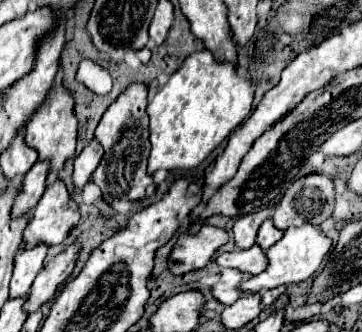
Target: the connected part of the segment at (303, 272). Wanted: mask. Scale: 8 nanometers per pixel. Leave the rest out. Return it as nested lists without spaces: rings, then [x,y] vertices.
[[[306,223],[302,227],[286,229],[284,231],[284,237],[280,241],[276,241],[276,245],[272,245],[266,251],[268,267],[260,275],[254,275],[254,277],[242,281],[238,285],[238,289],[242,293],[260,293],[262,289],[274,289],[278,285],[300,283],[300,281],[304,281],[308,277],[314,277],[316,271],[318,271],[318,267],[322,265],[322,259],[330,251],[330,245],[332,245],[332,241],[322,231],[318,231],[314,225],[308,225]]]

